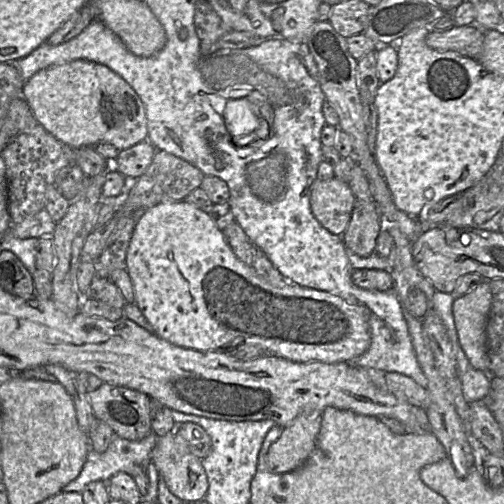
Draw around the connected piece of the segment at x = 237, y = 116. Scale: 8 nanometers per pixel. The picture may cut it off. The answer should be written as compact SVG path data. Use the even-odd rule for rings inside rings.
M247 98L229 99L227 101L224 120L233 139L259 128L260 116L259 107Z

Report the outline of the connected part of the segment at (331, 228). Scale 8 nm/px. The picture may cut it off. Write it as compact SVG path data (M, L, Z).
M335 177L315 180L310 209L315 219L332 234L342 236L351 219L356 197L349 185Z

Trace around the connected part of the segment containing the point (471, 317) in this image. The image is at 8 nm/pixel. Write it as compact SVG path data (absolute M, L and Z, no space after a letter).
M488 280L455 298L452 305L458 342L473 368L489 370L486 326L492 304Z

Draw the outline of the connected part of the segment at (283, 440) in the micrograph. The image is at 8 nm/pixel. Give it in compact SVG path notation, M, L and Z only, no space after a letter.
M322 412L296 417L281 428L278 439L266 454L266 467L272 473L286 473L301 467L313 452L321 427Z

